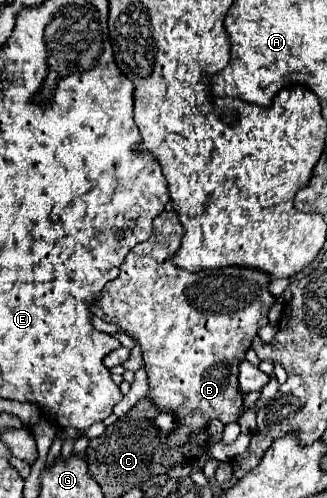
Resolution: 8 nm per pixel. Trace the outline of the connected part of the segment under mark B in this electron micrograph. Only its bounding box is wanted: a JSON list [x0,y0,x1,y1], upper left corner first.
[96,212,274,446]

